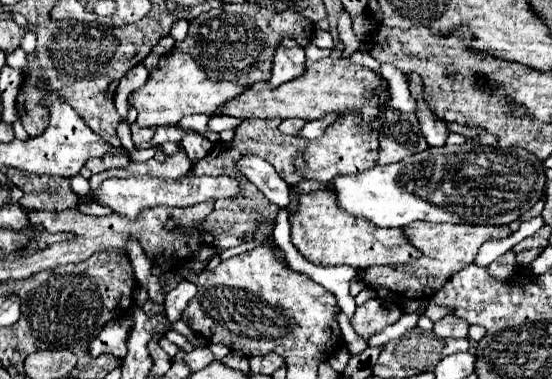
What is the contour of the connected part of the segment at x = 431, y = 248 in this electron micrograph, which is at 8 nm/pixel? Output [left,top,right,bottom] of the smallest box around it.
[360,221,510,299]

